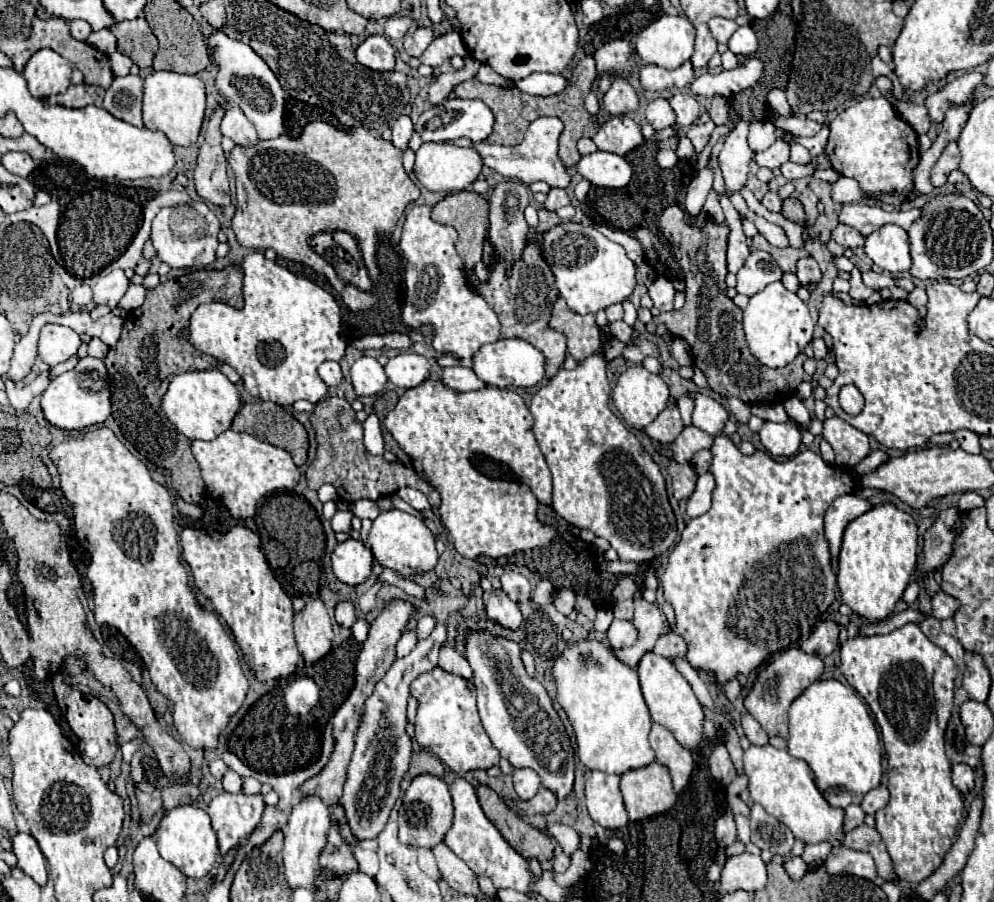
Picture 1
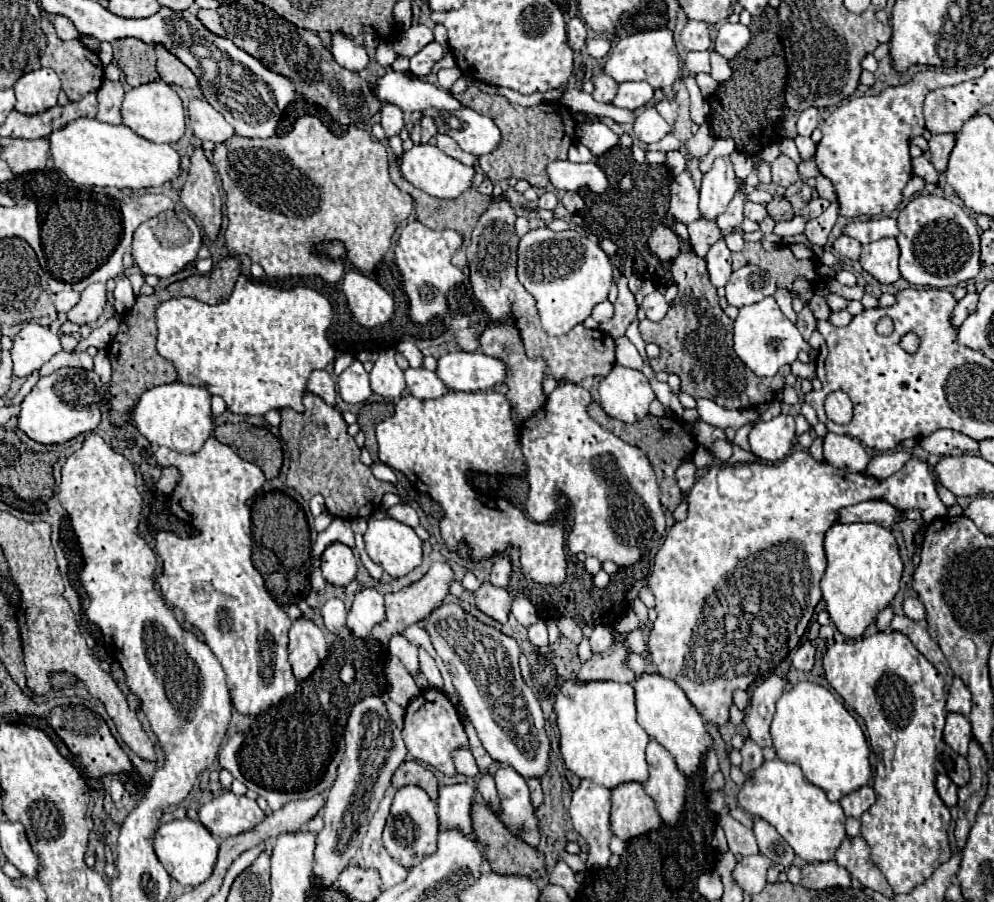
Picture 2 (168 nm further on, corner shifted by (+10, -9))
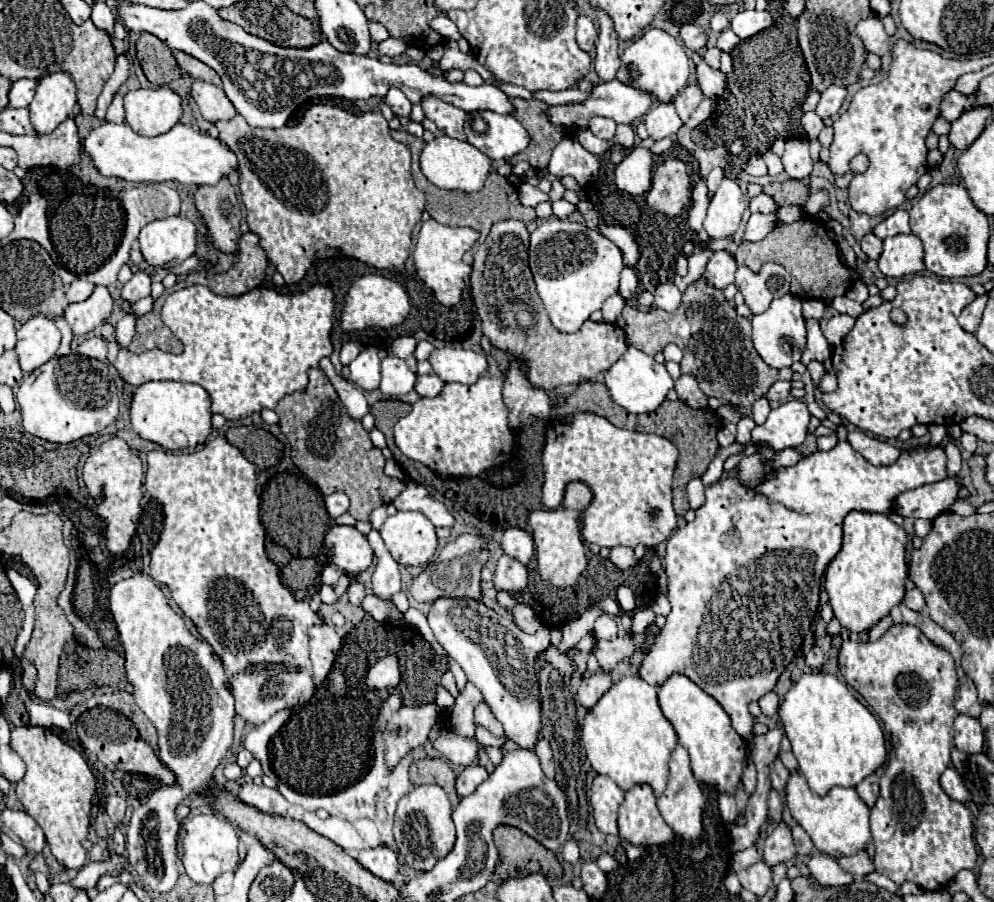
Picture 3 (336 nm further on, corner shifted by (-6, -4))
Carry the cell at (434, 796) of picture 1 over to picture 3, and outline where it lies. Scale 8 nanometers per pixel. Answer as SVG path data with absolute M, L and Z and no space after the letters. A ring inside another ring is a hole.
M418 785L400 799L394 817L394 837L398 851L404 855L406 863L412 869L430 871L438 859L446 857L452 851L456 831L450 813L452 805L440 785Z

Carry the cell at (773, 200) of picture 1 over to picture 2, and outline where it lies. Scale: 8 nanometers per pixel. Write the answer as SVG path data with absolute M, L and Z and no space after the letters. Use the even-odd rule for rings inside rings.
M746 202L746 204L744 204L744 216L746 216L748 220L752 220L752 222L762 222L762 220L768 216L768 212L766 212L766 208L764 208L762 204Z

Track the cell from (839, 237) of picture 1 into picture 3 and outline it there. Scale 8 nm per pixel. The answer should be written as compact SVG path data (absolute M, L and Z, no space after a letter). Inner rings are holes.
M868 233L868 235L862 237L860 247L862 247L862 251L864 251L870 259L878 259L880 253L882 253L882 239L878 239L876 235Z

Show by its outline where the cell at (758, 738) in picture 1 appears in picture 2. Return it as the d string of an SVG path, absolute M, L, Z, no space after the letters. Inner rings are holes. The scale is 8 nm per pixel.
M748 738L746 744L744 744L744 748L740 750L740 754L742 754L742 764L740 764L740 768L742 768L742 772L748 774L748 778L750 778L750 772L756 770L756 768L760 768L760 766L764 764L762 748L756 746L756 742L752 742L752 740Z

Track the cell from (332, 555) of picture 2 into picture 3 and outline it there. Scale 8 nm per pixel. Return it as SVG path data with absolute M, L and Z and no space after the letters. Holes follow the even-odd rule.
M332 527L326 535L326 547L330 549L330 561L350 577L360 575L372 565L374 553L368 539L356 527Z

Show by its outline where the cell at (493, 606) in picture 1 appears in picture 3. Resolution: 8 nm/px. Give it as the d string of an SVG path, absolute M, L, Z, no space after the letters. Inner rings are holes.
M506 555L496 565L494 573L494 589L506 591L508 595L522 593L526 589L526 567Z

